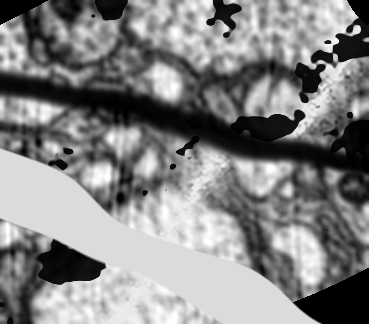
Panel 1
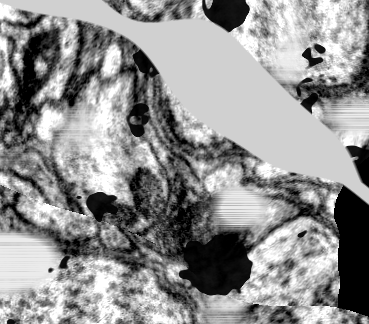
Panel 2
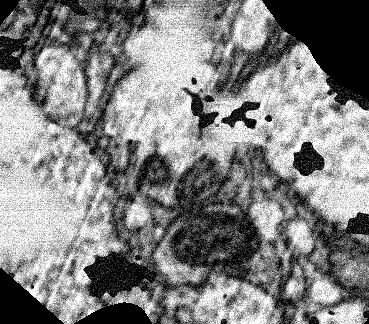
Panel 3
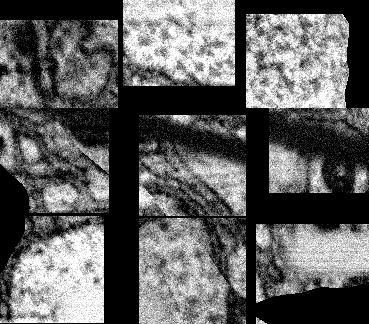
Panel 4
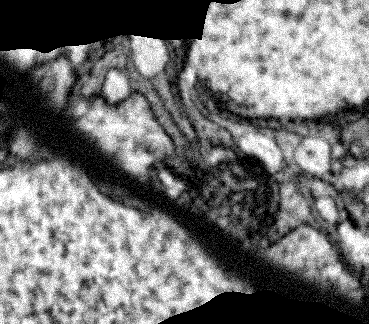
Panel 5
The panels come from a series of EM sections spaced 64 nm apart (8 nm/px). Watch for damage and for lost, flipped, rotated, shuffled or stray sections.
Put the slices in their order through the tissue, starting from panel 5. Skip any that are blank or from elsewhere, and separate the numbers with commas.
5, 4, 2, 3, 1

